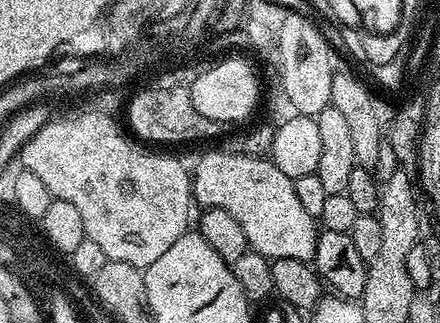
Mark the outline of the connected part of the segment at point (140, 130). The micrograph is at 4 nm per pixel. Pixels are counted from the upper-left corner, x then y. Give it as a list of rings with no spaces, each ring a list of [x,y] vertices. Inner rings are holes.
[[[155,86],[144,88],[132,96],[128,104],[127,127],[135,133],[141,141],[153,140],[153,145],[168,146],[164,144],[192,144],[195,140],[212,140],[226,132],[222,121],[206,118],[206,114],[198,114],[194,110],[191,91],[187,87],[176,89],[160,89]]]

